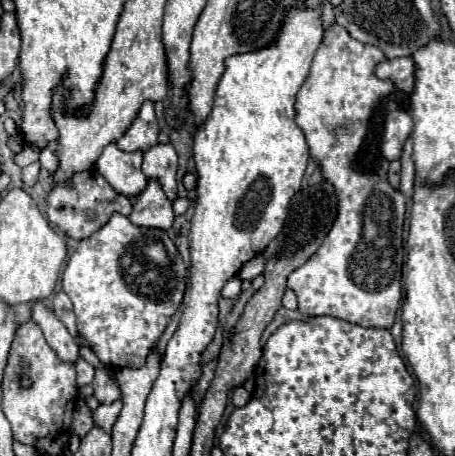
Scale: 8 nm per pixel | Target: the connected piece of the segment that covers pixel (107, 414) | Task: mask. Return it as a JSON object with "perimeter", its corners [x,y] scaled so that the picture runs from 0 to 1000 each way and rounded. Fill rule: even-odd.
{"perimeter":[[[262,875],[248,879],[244,888],[220,886],[204,904],[207,928],[229,945],[235,945],[235,950],[244,950],[244,936],[248,936],[248,928],[253,928],[257,914],[262,914],[266,893],[270,893],[270,884],[266,884]]]}

